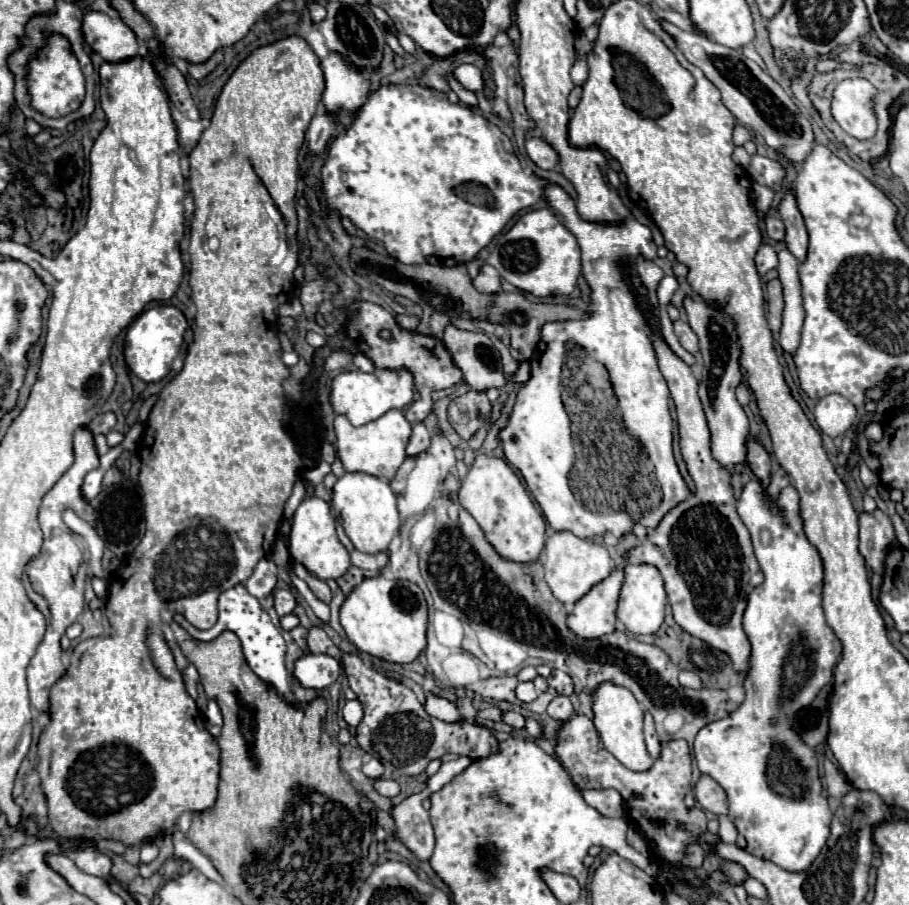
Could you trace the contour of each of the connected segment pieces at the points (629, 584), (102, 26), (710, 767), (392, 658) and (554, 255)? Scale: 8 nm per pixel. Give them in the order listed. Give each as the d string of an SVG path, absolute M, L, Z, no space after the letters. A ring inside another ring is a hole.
M629 564L625 568L625 582L619 596L617 620L631 634L655 634L665 618L667 594L663 588L663 578L655 566L649 564Z
M89 11L84 14L83 38L107 62L121 62L121 60L137 56L137 36L135 36L135 32L123 20L113 20L111 16L107 16L103 12Z
M759 480L745 484L741 498L737 500L737 512L751 532L757 562L765 574L765 582L749 594L743 630L751 642L749 668L745 672L743 688L745 700L727 718L703 726L693 742L693 754L703 774L715 778L729 798L729 818L737 826L737 846L753 856L775 862L777 866L801 872L819 856L829 838L829 824L833 812L823 796L823 786L817 770L817 754L805 744L801 734L793 728L795 716L801 708L809 706L819 690L833 682L833 664L841 658L841 642L827 626L825 612L821 608L823 588L823 564L815 546L811 546L803 534L803 522L799 516L799 496L793 484L789 484L777 500L777 512L773 512L761 494ZM781 688L789 690L787 702L781 698Z
M375 576L357 584L343 600L339 622L357 650L387 662L407 664L413 662L425 648L427 602L417 584Z
M549 208L523 214L511 230L499 236L487 262L515 288L537 298L569 294L581 274L581 250L573 234Z

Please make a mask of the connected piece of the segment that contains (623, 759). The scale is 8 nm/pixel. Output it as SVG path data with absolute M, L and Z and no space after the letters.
M599 684L595 688L595 700L593 700L593 724L597 728L597 734L605 746L607 752L611 752L625 768L643 772L649 770L653 764L653 758L649 756L643 740L643 706L631 696L631 690L619 686L619 684Z

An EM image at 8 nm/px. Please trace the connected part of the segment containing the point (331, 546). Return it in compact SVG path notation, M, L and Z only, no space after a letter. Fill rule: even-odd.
M317 496L305 498L299 504L299 508L295 510L293 526L291 526L291 534L289 534L289 552L295 558L295 562L301 562L311 574L315 574L321 580L339 578L351 566L349 554L337 538L335 518L331 516L331 508L325 500L321 500Z

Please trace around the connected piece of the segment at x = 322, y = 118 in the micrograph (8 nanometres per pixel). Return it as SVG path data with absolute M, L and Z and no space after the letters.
M319 112L319 114L311 120L309 130L307 130L307 146L309 146L309 154L311 154L311 156L323 154L323 150L327 148L329 138L333 136L335 130L337 130L335 118L333 118L331 114Z

